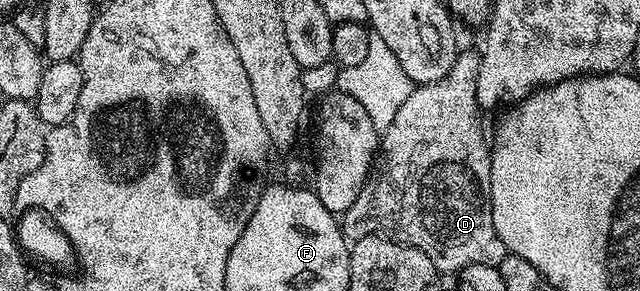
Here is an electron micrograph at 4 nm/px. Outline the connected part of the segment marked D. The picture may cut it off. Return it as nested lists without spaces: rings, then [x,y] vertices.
[[[465,49],[458,53],[446,79],[420,84],[407,99],[394,121],[380,135],[378,151],[361,193],[341,216],[342,232],[348,241],[386,235],[422,250],[438,273],[460,273],[471,265],[499,266],[507,254],[491,218],[491,146],[485,138],[483,109],[478,105],[480,53]]]

